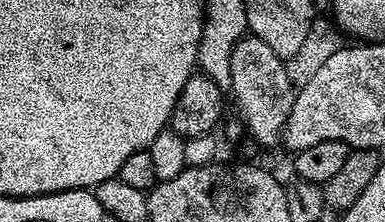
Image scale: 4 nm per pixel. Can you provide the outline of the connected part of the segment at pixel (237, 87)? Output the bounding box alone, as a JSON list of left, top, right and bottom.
[230,34,297,148]

